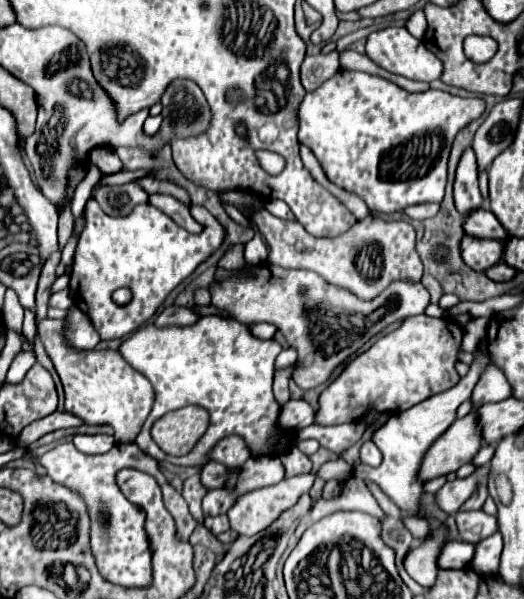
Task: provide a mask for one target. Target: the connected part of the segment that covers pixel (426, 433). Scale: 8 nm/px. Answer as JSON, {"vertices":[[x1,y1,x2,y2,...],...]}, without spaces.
{"vertices":[[486,338,478,344,478,348,472,352,474,354,474,360,470,364,470,370,468,374,452,388,404,410,404,412,398,412,398,414,392,414,392,418,386,422,386,426,382,426,380,430,376,430,372,434,372,440,376,442,376,446,380,448,384,460,378,468,367,467,364,465,358,465,354,469,354,475,364,480,364,484,368,481,376,482,392,500,394,504,408,512,408,514,414,514,414,516,420,516,422,514,422,496,424,496,424,482,418,478,418,470,420,470,420,464,422,464,422,458,424,454,428,452,428,448,452,426,452,422,456,420,456,410,458,406,470,398,480,374,486,370,490,358,488,358,488,352,486,352]]}

